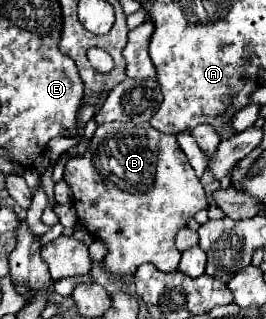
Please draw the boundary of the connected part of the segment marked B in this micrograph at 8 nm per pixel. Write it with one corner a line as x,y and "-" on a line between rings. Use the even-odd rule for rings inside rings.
134,122
100,124
90,140
90,148
84,158
72,158
66,162
64,180
74,192
74,208
80,224
98,240
108,246
104,268
112,274
134,274
140,264
154,264
162,272
178,268
180,252
174,246
174,236
186,222
208,206
204,186
200,184
186,154
180,150
176,136
160,134
156,128

